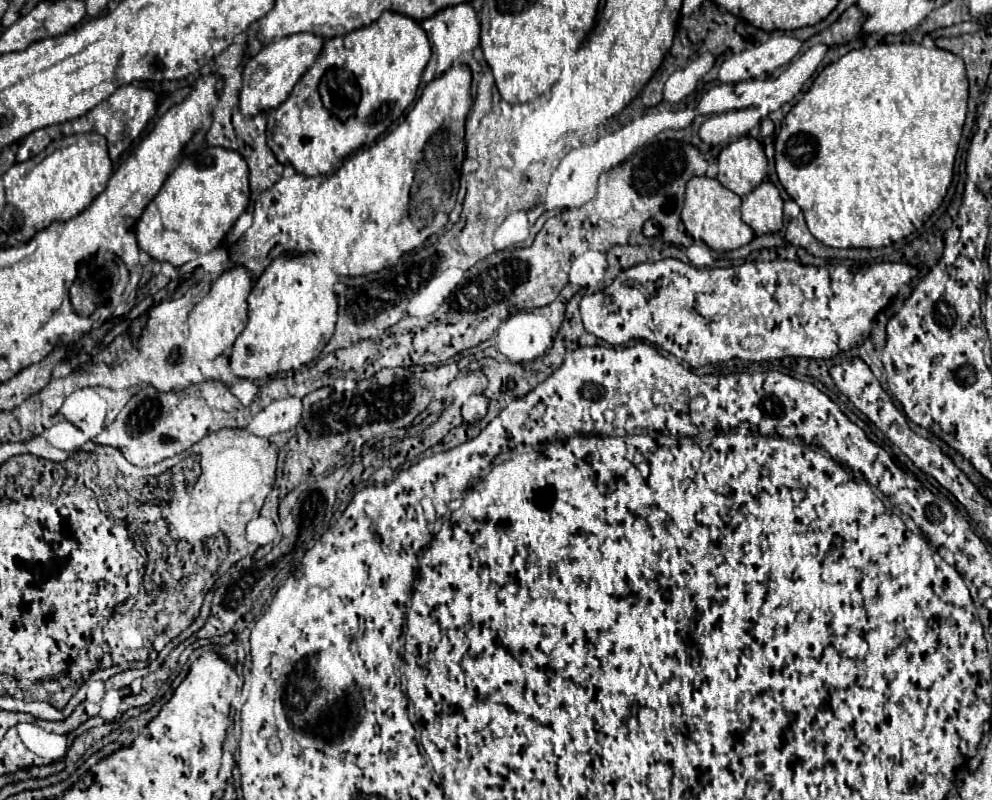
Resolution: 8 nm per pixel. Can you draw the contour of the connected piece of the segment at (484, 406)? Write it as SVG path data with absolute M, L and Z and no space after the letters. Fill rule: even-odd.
M472 395L464 405L462 405L462 417L466 423L476 423L482 419L488 411L488 399L484 395Z

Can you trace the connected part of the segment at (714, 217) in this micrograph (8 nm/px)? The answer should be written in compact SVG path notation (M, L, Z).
M692 177L686 185L686 199L684 199L684 209L682 209L682 225L686 233L702 241L714 251L734 251L754 239L754 233L750 227L740 219L740 205L742 197L732 193L730 189L722 187L716 179L712 177Z

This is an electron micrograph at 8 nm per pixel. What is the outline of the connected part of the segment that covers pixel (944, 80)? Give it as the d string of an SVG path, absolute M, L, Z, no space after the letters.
M878 43L876 47L858 47L842 55L838 61L826 65L810 89L804 93L800 103L796 103L784 119L784 127L776 135L774 151L776 151L776 173L784 187L784 191L792 197L792 201L802 209L806 225L810 233L824 245L836 249L882 249L890 243L896 243L912 235L920 229L928 217L940 207L948 189L952 185L954 163L958 155L958 143L962 139L962 127L968 113L968 77L966 65L962 57L952 51L934 47L928 49L920 43Z

